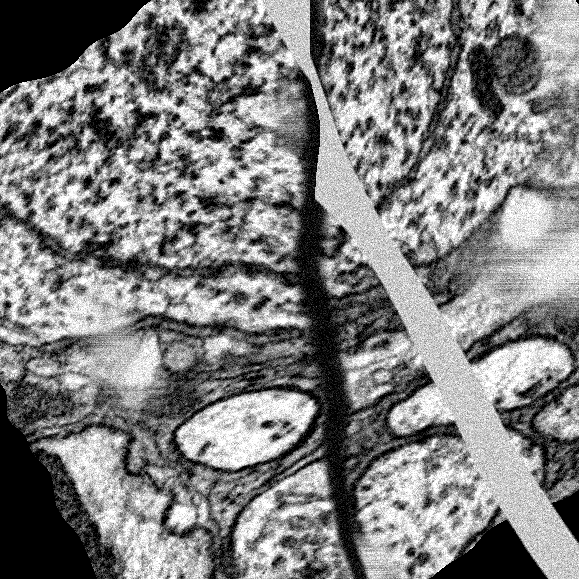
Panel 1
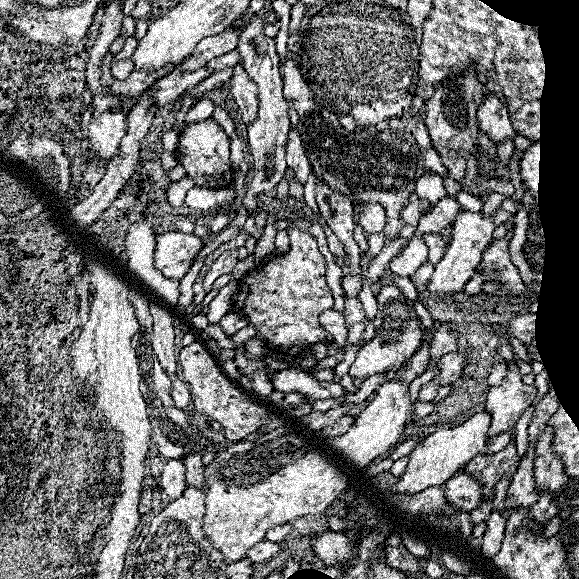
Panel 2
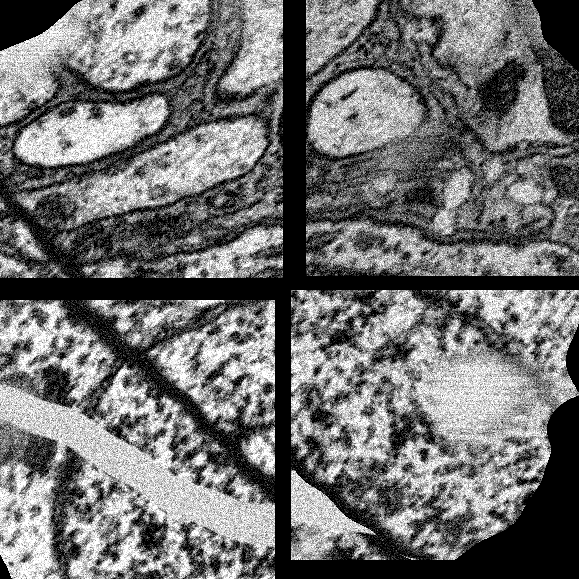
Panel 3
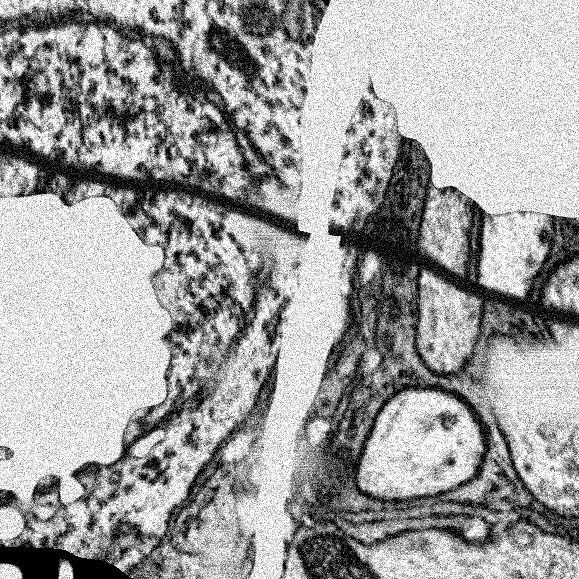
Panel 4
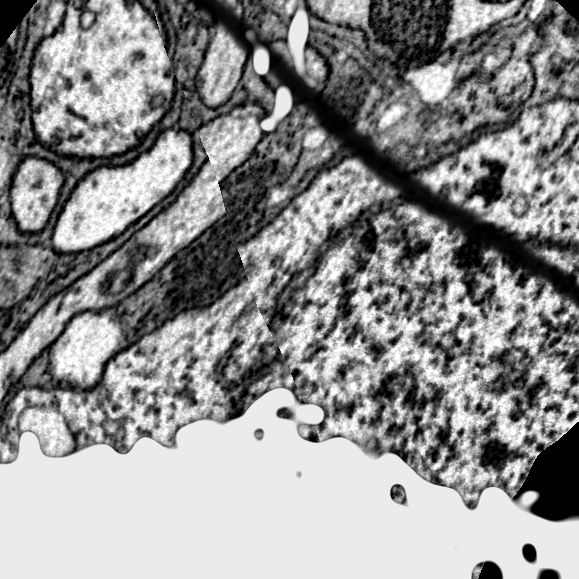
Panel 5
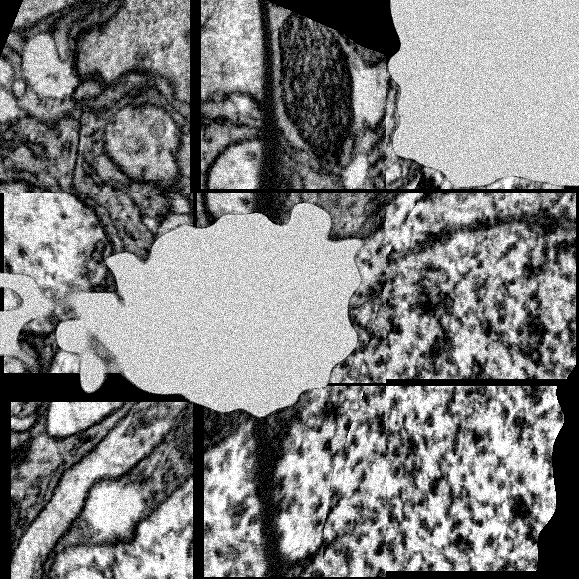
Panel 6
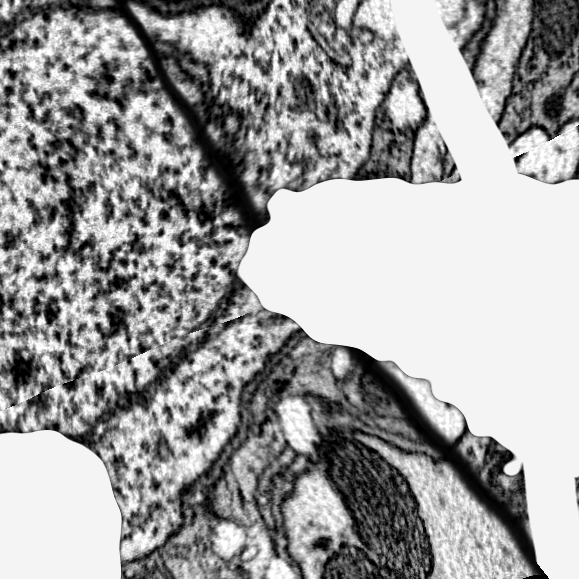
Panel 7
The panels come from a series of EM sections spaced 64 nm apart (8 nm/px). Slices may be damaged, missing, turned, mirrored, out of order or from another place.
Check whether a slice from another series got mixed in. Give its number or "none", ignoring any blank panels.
2

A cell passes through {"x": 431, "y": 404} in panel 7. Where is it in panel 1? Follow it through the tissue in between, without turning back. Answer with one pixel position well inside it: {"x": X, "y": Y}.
{"x": 249, "y": 429}

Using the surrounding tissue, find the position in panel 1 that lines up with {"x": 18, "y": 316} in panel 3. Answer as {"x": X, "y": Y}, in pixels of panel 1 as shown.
{"x": 531, "y": 146}

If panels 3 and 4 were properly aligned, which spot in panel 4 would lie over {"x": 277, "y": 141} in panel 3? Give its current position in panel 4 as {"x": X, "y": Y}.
{"x": 430, "y": 388}

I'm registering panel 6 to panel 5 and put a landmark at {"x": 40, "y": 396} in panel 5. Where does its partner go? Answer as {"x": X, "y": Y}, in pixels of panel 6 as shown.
{"x": 81, "y": 555}

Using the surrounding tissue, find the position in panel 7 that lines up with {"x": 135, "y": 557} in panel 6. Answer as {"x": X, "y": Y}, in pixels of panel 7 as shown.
{"x": 367, "y": 73}

